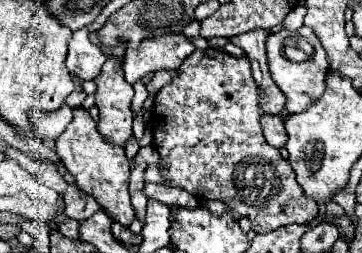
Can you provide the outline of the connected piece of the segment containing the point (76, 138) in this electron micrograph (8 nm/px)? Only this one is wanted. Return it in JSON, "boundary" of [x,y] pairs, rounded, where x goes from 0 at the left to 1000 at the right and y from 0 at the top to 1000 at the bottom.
{"boundary":[[[202,423],[202,478],[185,510],[157,542],[152,597],[180,644],[185,676],[207,700],[224,755],[262,779],[279,826],[312,858],[312,874],[334,889],[356,889],[373,858],[362,787],[356,787],[356,644],[345,621],[345,589],[323,573],[301,573],[268,518],[268,486],[251,470],[246,439],[229,423]]]}

